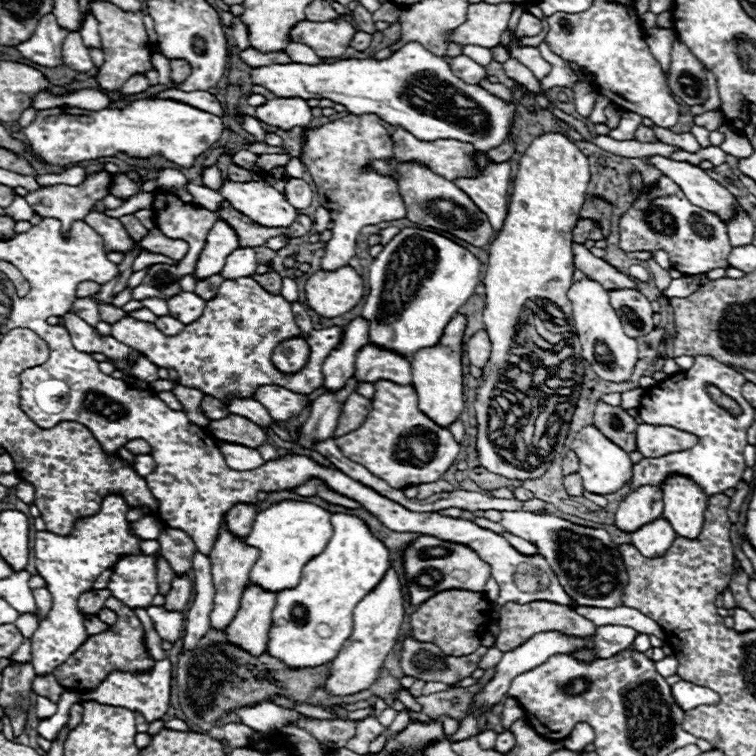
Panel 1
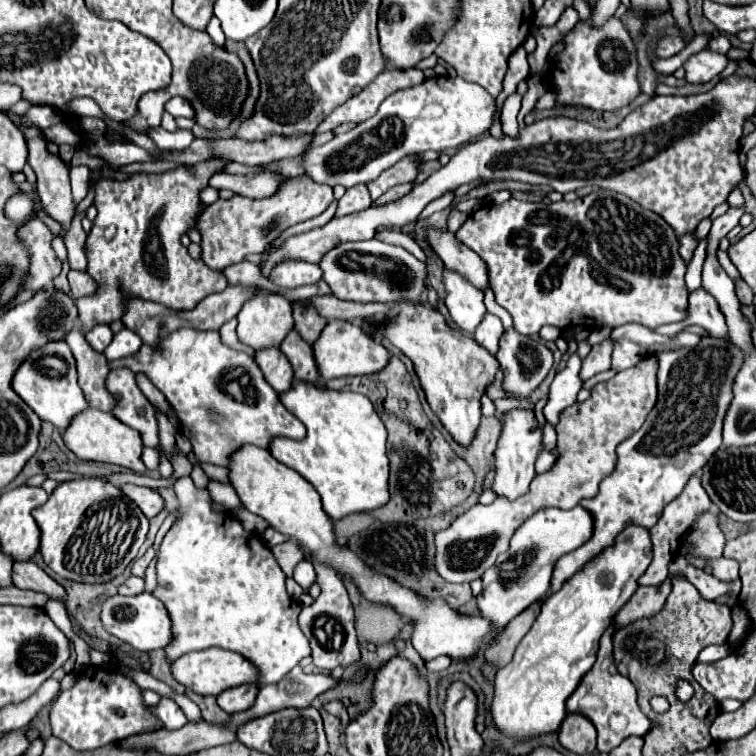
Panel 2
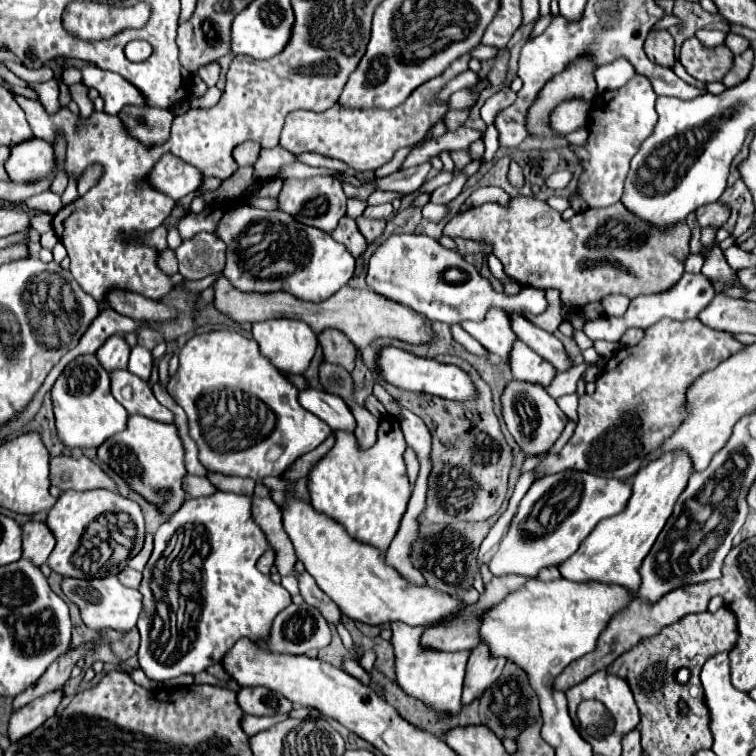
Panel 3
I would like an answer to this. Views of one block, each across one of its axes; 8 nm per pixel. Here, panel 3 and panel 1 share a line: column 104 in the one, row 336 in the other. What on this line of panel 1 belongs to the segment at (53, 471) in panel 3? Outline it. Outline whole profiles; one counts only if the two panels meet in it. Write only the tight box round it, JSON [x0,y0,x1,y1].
[464,330,492,368]

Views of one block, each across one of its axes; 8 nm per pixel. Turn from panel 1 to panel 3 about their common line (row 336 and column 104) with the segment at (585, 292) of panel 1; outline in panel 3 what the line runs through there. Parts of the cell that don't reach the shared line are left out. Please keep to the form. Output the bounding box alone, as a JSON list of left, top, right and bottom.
[62,576,142,632]

